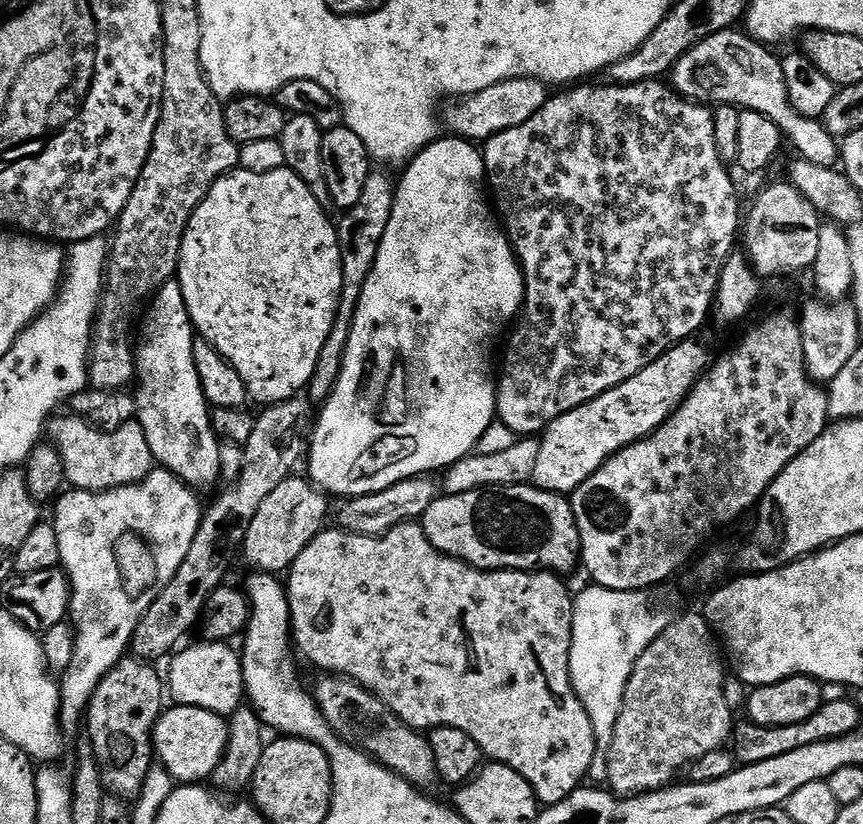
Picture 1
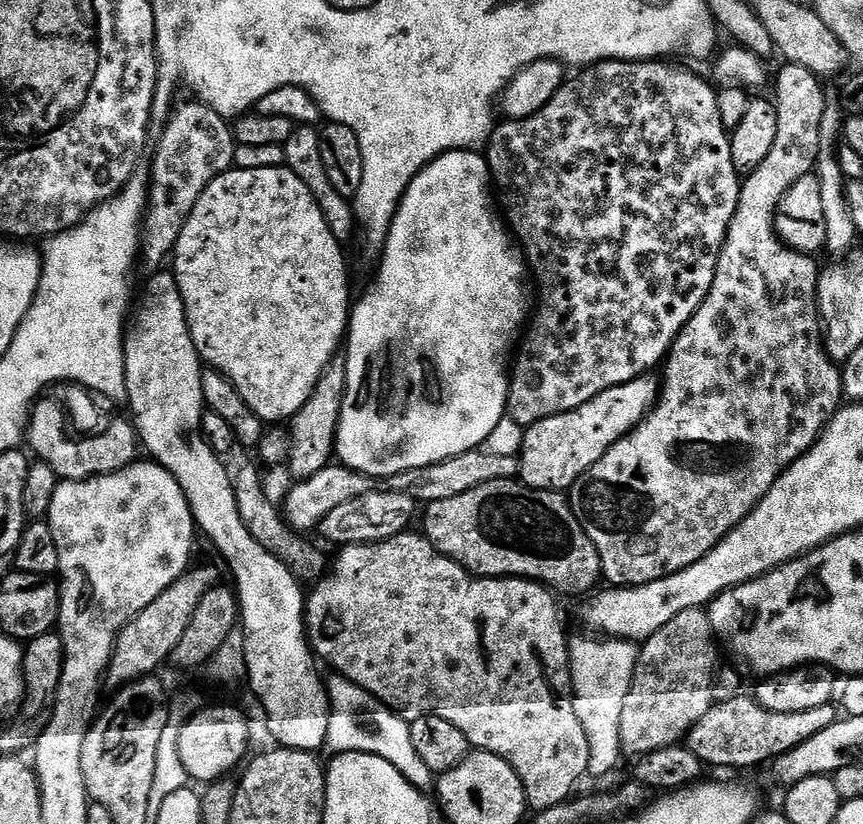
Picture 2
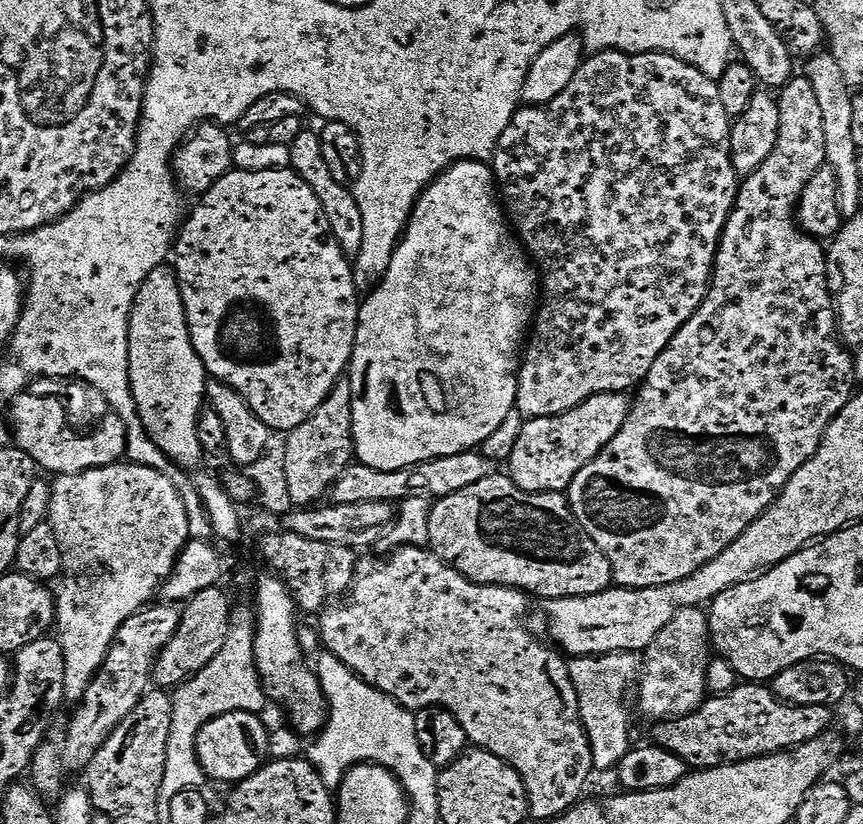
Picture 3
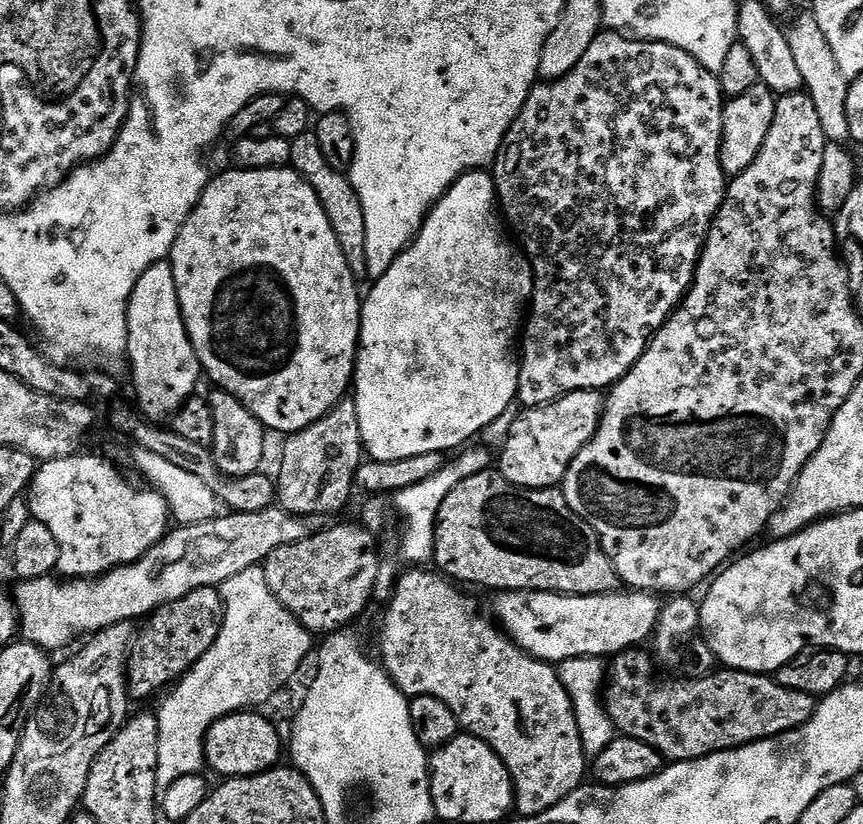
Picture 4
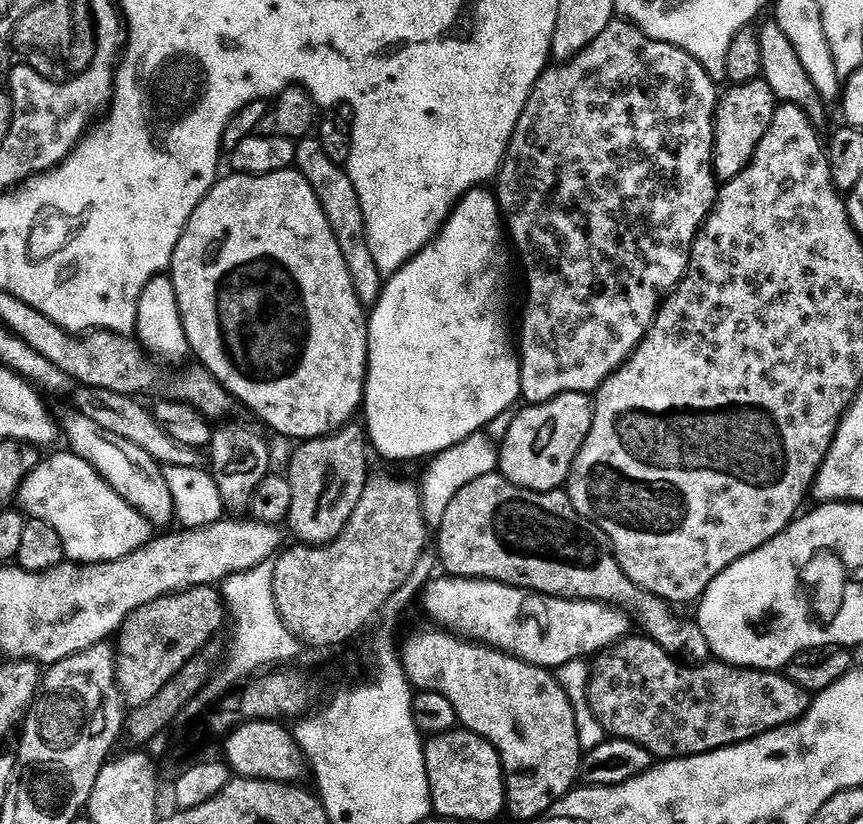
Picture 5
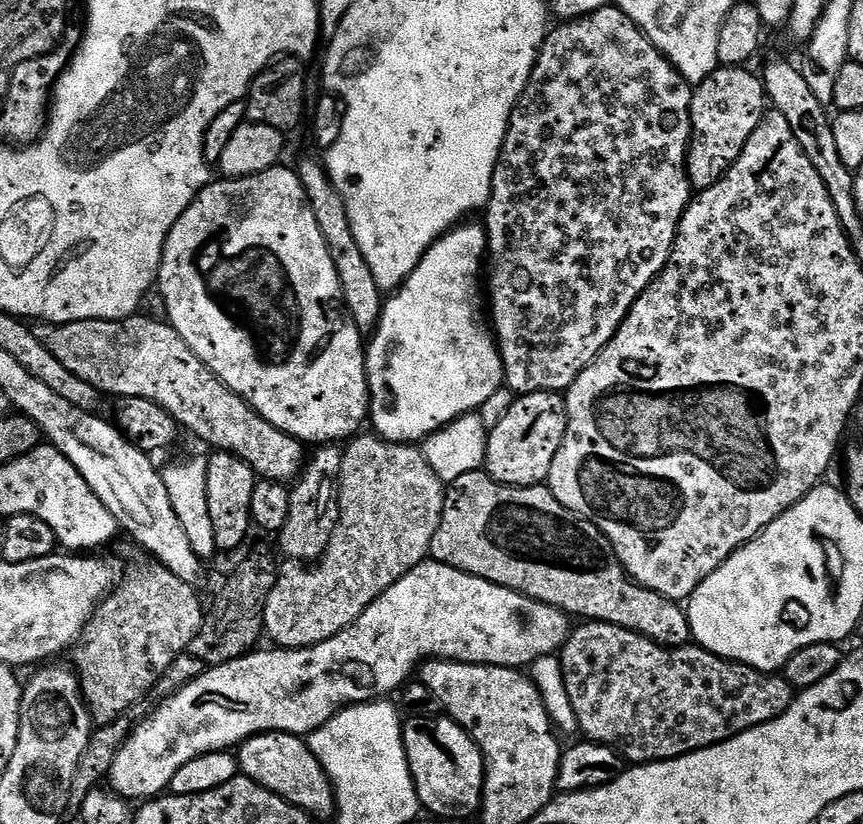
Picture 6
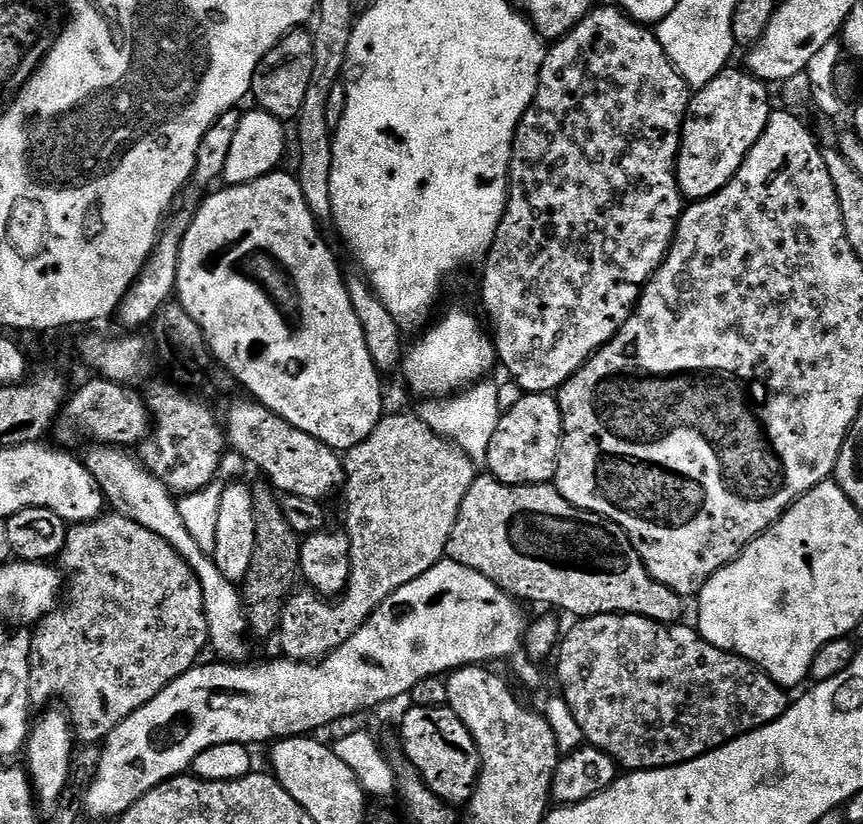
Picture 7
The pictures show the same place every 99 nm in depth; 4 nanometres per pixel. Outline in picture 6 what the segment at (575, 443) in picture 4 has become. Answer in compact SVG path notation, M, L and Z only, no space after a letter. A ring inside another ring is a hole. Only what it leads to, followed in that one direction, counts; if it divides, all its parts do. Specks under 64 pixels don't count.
M529 392L516 398L488 433L486 471L499 484L535 488L547 481L568 429L568 406L559 392Z

